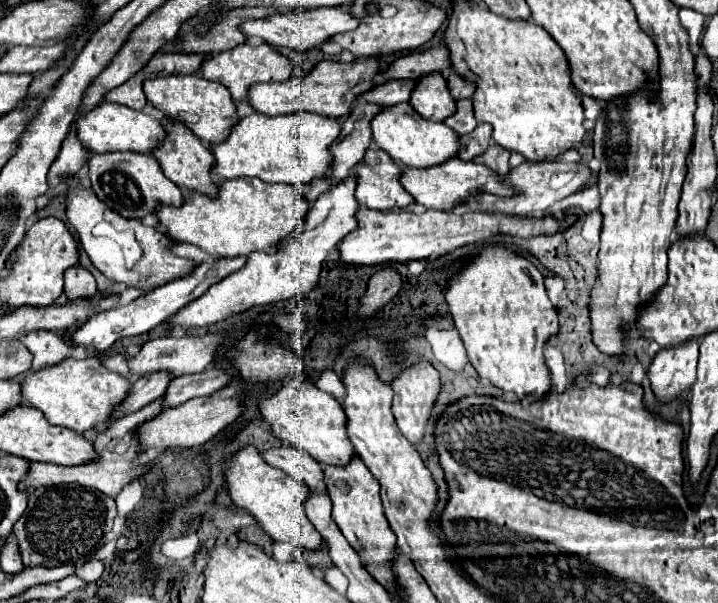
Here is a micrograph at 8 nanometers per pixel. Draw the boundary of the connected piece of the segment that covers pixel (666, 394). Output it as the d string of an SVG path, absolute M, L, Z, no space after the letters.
M688 340L688 344L660 350L648 366L648 378L654 394L668 402L688 390L696 380L696 362L698 340Z

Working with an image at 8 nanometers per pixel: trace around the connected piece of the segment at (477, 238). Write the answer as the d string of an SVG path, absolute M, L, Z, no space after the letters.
M360 210L356 214L358 226L348 236L340 240L336 246L340 252L340 260L346 264L386 264L386 262L402 262L402 260L424 260L432 254L446 254L458 246L474 244L490 238L494 232L518 234L522 238L536 234L556 232L566 224L572 224L576 216L506 216L492 212L436 212L426 210L424 214L412 212L376 212L376 210Z

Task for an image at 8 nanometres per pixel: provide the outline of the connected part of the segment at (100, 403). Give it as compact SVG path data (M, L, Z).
M66 358L58 364L40 368L22 378L20 392L30 406L44 412L50 424L66 426L74 432L88 432L98 424L106 422L112 406L126 398L130 386L132 384L124 376L106 370L98 358Z

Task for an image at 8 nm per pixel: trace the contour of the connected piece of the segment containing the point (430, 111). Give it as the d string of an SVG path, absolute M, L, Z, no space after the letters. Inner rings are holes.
M440 72L420 76L420 80L416 80L410 104L422 118L430 122L442 122L456 110L456 102L450 96L446 80L442 78Z

